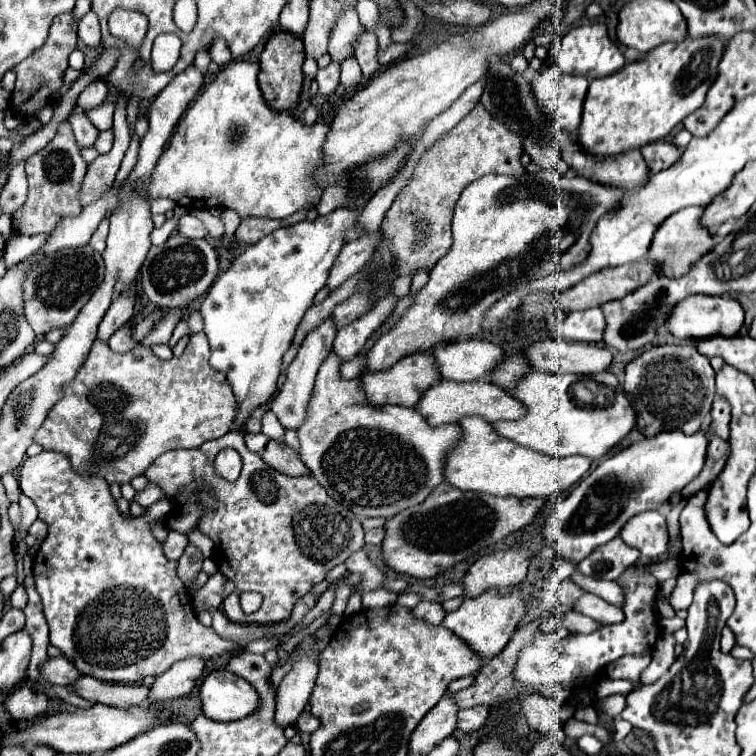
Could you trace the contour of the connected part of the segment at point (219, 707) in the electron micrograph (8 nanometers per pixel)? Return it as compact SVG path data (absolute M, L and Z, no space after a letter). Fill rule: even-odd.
M226 668L210 672L200 686L202 714L210 720L240 720L258 706L256 690Z

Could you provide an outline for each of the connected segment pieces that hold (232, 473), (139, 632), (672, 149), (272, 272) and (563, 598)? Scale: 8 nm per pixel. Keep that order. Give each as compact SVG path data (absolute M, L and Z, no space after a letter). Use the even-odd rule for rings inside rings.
M224 449L218 453L214 467L218 476L226 480L236 480L242 469L242 460L234 449Z
M46 450L24 460L20 470L20 490L34 500L40 520L48 526L48 536L34 558L32 574L50 626L50 644L56 646L78 670L82 670L82 674L104 682L140 682L146 676L156 678L164 674L180 660L192 656L208 660L240 648L240 642L222 638L214 628L206 628L196 620L196 612L190 604L192 598L176 576L176 562L164 556L162 544L152 534L152 524L160 522L170 510L168 498L154 502L138 518L124 516L104 478L84 478L70 468L70 458L66 454Z
M652 142L652 144L646 144L640 148L644 160L648 160L648 170L652 174L658 174L660 170L672 166L682 154L684 150L670 144L670 142Z
M336 208L328 216L318 216L316 220L300 222L288 228L278 228L276 232L268 234L260 242L248 246L228 270L220 272L216 282L210 286L208 294L200 304L200 312L204 318L204 334L208 336L212 356L210 366L224 372L232 392L236 396L236 418L232 430L244 430L248 416L270 402L276 392L276 382L280 376L282 358L294 338L294 332L304 316L304 312L312 306L312 300L320 288L326 286L326 278L346 244L346 230L356 226L360 210L354 208Z
M566 578L566 580L560 584L560 608L566 610L566 612L572 612L576 600L578 600L582 594L584 594L584 588L578 586L572 578Z

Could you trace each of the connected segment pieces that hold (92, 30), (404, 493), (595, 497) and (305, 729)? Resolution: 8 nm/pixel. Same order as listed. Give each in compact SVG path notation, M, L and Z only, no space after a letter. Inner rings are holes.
M92 10L78 22L78 38L86 46L98 46L100 44L100 24L98 24L98 18Z
M332 352L320 366L316 376L316 394L312 396L312 406L308 406L308 420L298 430L300 458L310 468L310 474L332 498L336 498L336 502L348 506L360 518L392 518L394 514L424 502L432 488L444 480L444 456L460 440L460 434L458 424L442 424L436 428L428 426L414 408L366 404L358 380L346 380L340 376L338 358Z
M702 426L692 436L680 434L680 430L660 432L652 438L632 442L600 462L588 478L584 478L570 496L556 506L544 526L546 540L556 542L558 558L574 560L578 564L592 554L592 550L616 538L632 516L646 510L658 510L674 492L680 492L700 474L706 462L710 436L712 432L708 426Z
M300 714L300 718L296 720L296 730L302 732L302 734L312 734L316 728L320 726L320 720L312 714Z

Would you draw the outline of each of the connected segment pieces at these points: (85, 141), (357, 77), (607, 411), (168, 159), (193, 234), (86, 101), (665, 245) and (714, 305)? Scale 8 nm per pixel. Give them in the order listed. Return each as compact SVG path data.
M82 112L82 114L72 114L72 116L68 118L68 122L70 122L72 130L74 130L74 136L76 136L78 146L80 146L80 148L90 148L90 146L94 144L94 140L96 140L98 130L96 130L96 126L92 126L92 122L90 122L88 116L86 116L86 112Z
M350 56L350 58L342 60L342 64L340 64L340 82L350 88L350 86L360 84L360 80L362 80L362 70L360 70L356 58Z
M610 372L598 374L524 374L512 390L514 398L524 402L526 416L492 424L496 432L516 444L534 448L550 456L588 456L602 458L634 426L634 410L624 396L618 378Z
M234 60L230 62L228 66L224 66L220 70L220 74L216 76L216 80L212 84L206 86L206 90L198 96L198 100L184 112L182 120L178 122L168 146L164 148L156 168L152 170L152 176L150 178L142 178L140 182L140 192L144 190L146 198L150 200L156 200L156 198L172 198L178 206L182 208L188 208L188 210L204 210L204 208L214 208L214 206L222 206L222 208L232 208L238 212L240 218L248 218L248 216L264 216L264 218L288 218L292 216L294 212L298 210L310 210L318 204L320 200L320 190L316 190L310 182L310 172L316 168L316 164L320 164L320 146L326 138L326 132L328 132L328 124L314 124L314 126L306 126L302 122L298 122L290 112L274 112L266 106L264 98L262 98L262 92L258 88L258 68L260 64L258 62L248 62L248 60Z
M186 214L178 220L178 228L176 228L180 234L188 236L188 238L206 238L208 236L208 230L204 228L204 224L192 216L192 214Z
M94 80L92 84L88 84L88 86L80 92L76 104L78 104L82 110L88 112L88 110L100 106L100 104L106 100L106 92L108 92L106 84L104 84L102 80Z
M692 206L668 216L660 224L648 248L648 260L652 260L658 266L658 276L680 278L688 274L688 270L714 248L714 232L702 224L702 214L704 214L702 206Z
M696 294L688 296L674 306L670 316L666 318L666 330L680 340L702 340L710 336L736 336L744 324L744 310L734 298Z

